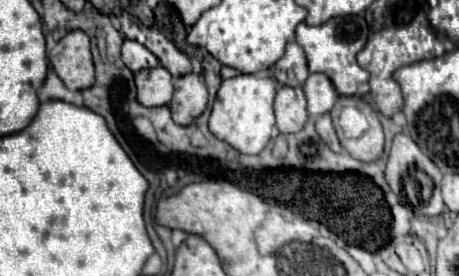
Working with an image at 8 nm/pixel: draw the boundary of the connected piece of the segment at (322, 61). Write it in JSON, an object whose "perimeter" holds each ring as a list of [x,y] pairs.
{"perimeter":[[[343,16],[343,18],[331,18],[321,26],[299,24],[295,30],[295,42],[305,50],[311,72],[325,74],[333,82],[339,96],[355,96],[359,86],[369,80],[369,72],[363,70],[355,60],[355,54],[367,42],[367,34],[369,26],[363,16]]]}

